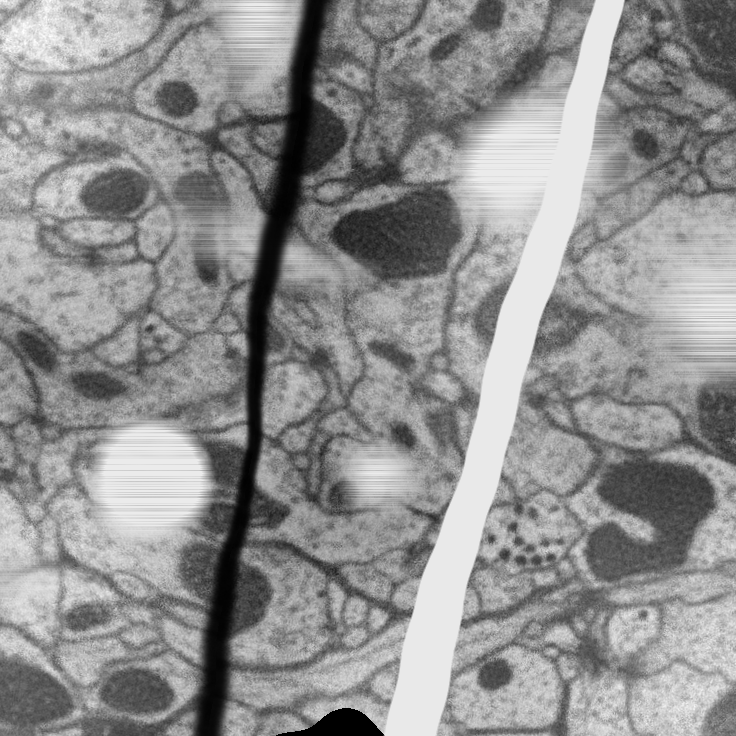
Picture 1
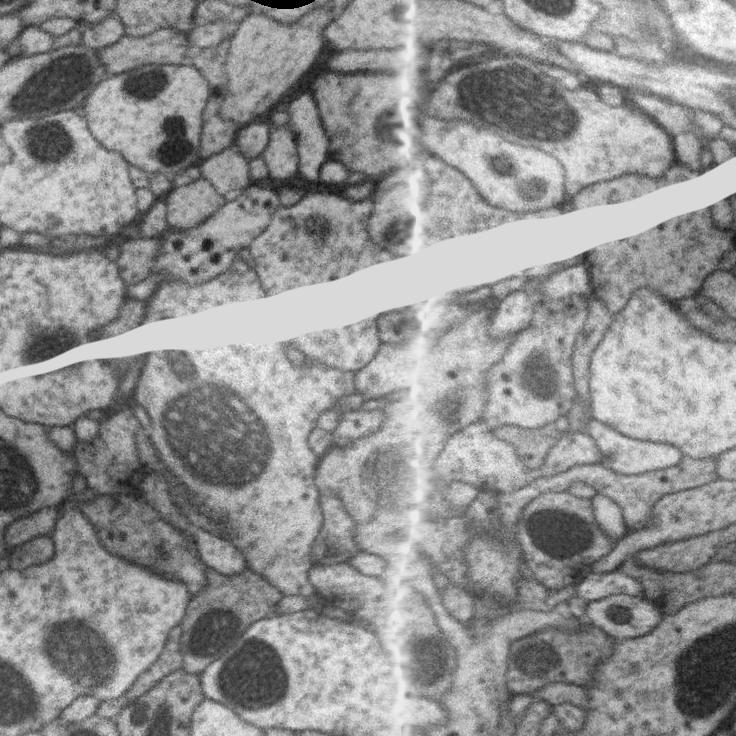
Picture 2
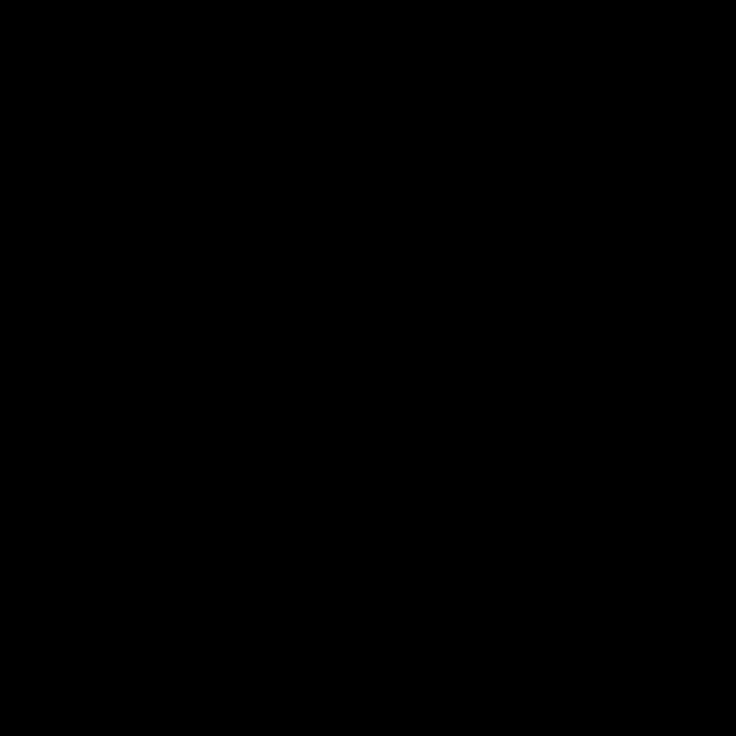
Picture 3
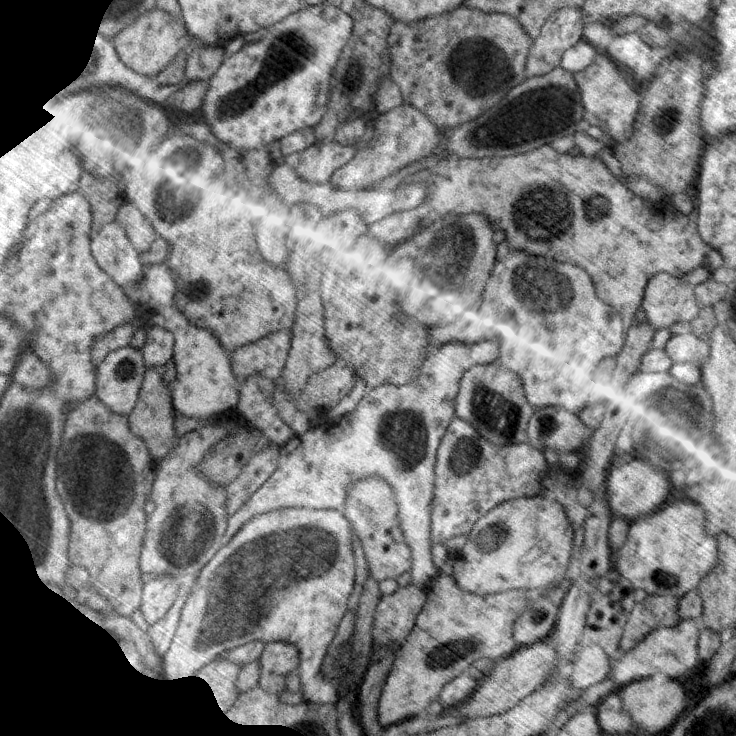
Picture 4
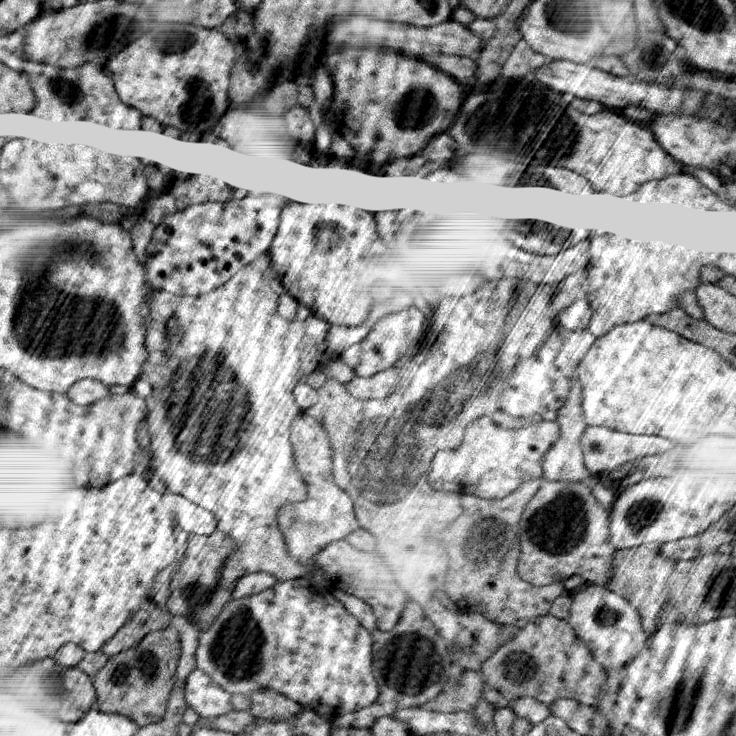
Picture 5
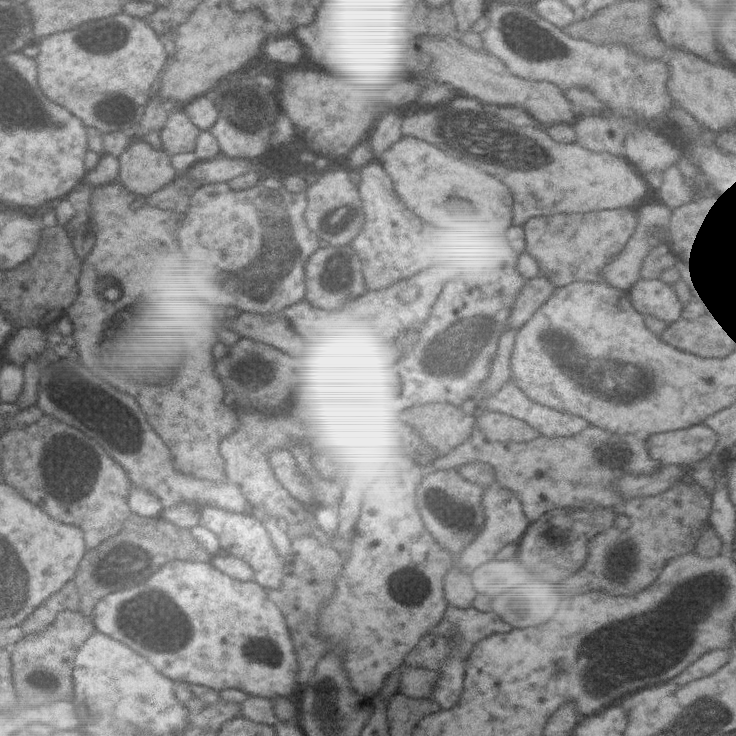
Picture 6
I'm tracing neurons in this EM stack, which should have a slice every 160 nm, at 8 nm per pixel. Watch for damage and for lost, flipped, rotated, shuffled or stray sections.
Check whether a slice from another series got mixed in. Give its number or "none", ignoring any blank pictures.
none

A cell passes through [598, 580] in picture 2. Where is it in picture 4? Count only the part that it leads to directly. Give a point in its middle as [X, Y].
[157, 349]

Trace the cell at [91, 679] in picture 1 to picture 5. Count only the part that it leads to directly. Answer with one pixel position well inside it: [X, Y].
[617, 16]

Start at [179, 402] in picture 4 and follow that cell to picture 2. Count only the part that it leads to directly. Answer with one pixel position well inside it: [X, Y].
[609, 515]

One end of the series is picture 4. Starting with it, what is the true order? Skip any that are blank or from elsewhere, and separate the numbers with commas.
4, 6, 2, 5, 1

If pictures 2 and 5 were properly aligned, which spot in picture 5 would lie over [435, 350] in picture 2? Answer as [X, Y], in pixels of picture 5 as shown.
[432, 349]

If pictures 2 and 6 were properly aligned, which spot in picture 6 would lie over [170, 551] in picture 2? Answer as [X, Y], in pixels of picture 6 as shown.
[79, 477]

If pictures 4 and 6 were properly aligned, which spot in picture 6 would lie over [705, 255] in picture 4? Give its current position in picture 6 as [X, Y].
[91, 174]

